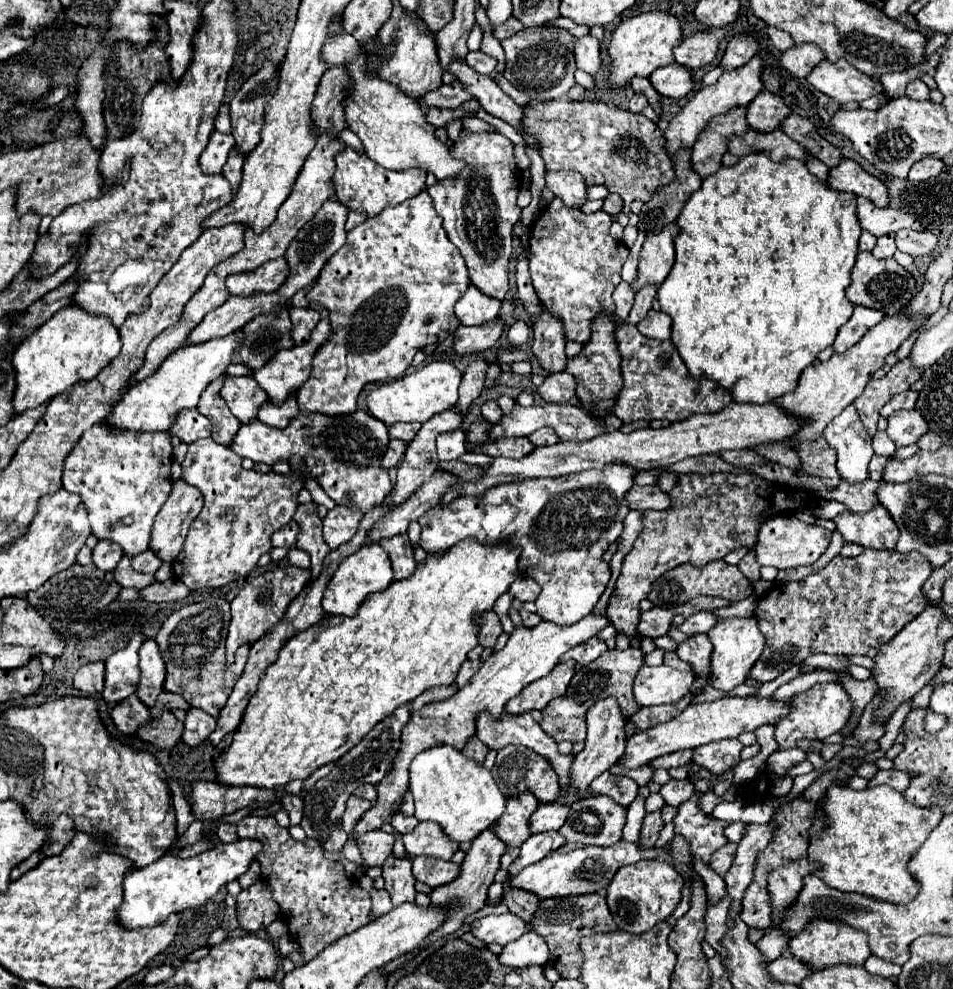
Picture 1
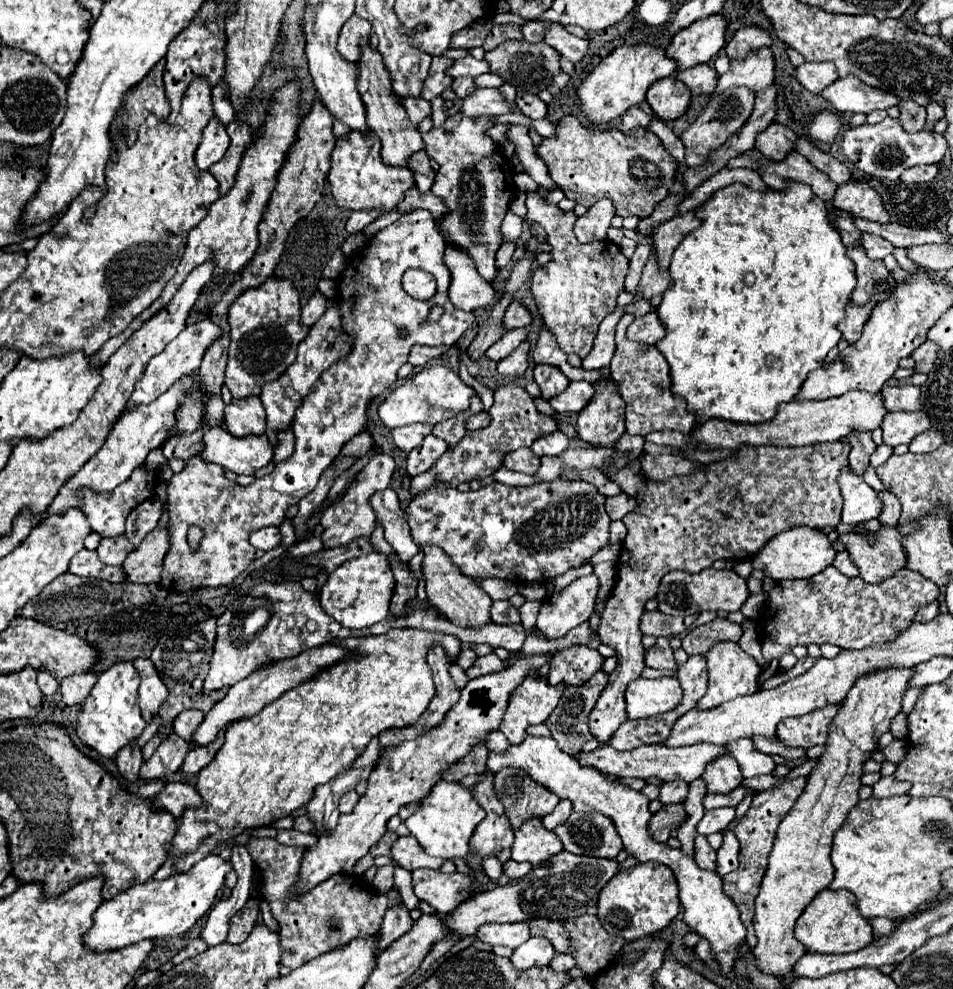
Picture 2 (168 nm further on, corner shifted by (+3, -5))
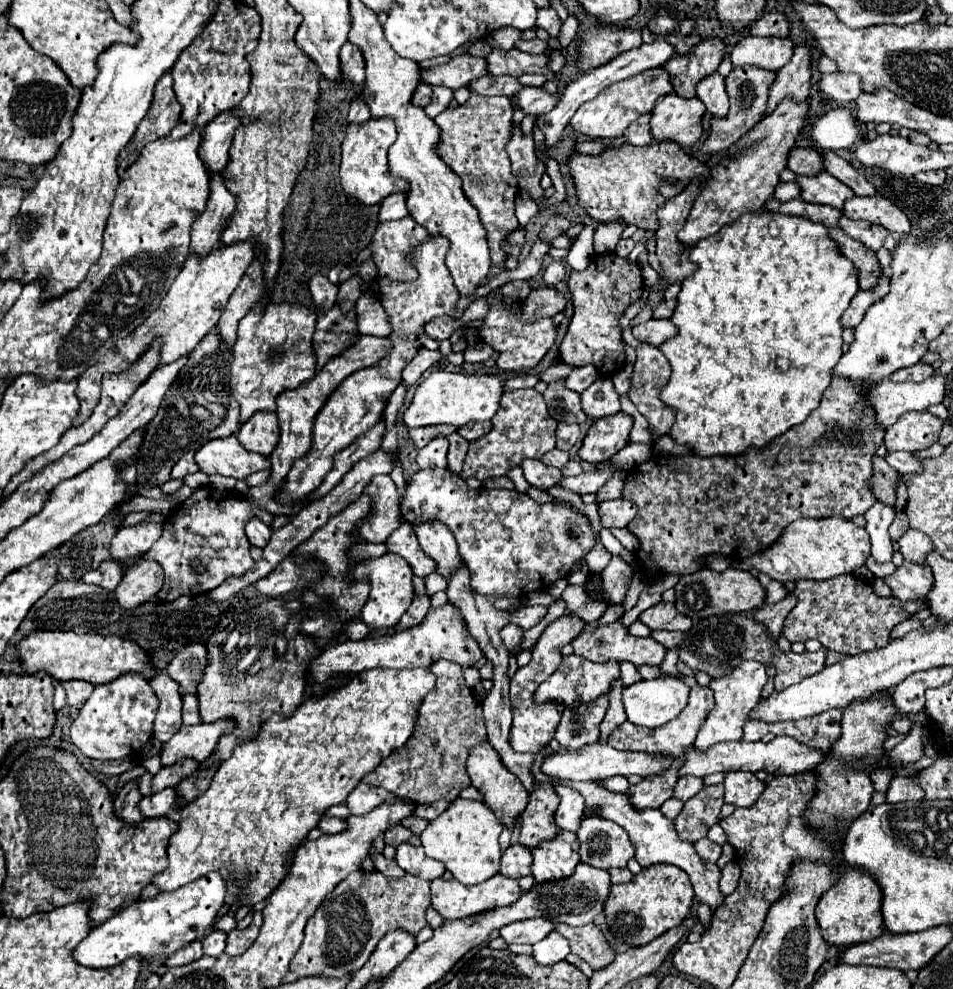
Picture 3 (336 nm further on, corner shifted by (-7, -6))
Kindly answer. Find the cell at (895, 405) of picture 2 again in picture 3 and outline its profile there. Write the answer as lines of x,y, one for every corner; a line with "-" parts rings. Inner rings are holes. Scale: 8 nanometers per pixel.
918,362
918,364
908,366
908,368
904,368
904,370
896,370
896,372
890,376
890,380
892,380
892,382
902,382
902,380
922,382
922,380
926,380
926,378
932,376
932,374
934,374
934,370
932,370
930,364

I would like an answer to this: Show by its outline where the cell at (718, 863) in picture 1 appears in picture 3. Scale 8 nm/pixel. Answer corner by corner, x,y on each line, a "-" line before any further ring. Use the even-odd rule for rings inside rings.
708,838
698,840
694,846
696,846
698,856
700,856
704,862
712,862
712,864
716,864
718,858
720,858
720,854
722,854
722,848
720,848
718,844
714,844
712,840
708,840

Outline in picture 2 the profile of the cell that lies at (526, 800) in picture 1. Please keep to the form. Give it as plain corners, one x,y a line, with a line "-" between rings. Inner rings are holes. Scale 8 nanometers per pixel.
538,817
524,821
522,827
514,829
516,841
512,845
512,859
514,861
530,861
534,867
542,861
548,861
554,853
562,851
560,839
542,827

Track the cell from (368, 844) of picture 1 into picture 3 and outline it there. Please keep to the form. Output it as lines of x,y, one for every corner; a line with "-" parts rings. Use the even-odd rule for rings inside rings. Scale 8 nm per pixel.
402,824
392,826
392,828
386,832
384,840
386,840
386,844
390,844
390,846
394,846
394,848
400,846
400,844
404,844
404,842
414,844
414,846
420,846
420,836
412,834
412,832
410,832
408,828
404,828

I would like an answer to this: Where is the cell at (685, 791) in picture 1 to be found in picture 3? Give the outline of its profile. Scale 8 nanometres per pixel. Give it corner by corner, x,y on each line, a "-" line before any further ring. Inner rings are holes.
680,776
678,784
674,788
674,798
678,798
678,800
690,800
702,788
704,788
702,778
696,778
696,776

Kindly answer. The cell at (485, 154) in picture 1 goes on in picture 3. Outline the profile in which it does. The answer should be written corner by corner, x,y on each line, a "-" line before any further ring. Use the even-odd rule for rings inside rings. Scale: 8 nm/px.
472,92
466,104
448,108
434,118
440,128
438,154
440,158
462,178
462,188
466,198
478,210
480,220
488,234
492,264
502,264
506,254
500,242
518,224
514,216
514,198
518,196
518,182
510,172
510,160
506,154
506,142
512,128
512,106
510,98
504,96
478,96

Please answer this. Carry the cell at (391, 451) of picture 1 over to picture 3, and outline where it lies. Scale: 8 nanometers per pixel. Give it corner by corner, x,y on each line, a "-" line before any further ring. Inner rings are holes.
374,476
366,488
372,496
372,514
356,528
356,536
364,542
386,542
386,538
402,524
400,496
392,478

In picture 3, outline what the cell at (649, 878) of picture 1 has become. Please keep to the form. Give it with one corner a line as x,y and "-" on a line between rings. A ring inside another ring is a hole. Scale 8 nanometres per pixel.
654,864
636,874
634,880
614,884
604,902
604,914
612,934
618,940
626,942
628,946
642,946
678,926
690,914
692,900
694,892
688,874
672,864

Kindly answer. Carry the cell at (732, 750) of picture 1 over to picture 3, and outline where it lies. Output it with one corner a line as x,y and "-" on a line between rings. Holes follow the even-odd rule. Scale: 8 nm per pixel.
730,772
724,780
726,788
726,802
736,808
752,808
760,794
764,792
766,784
756,778
756,774
750,772

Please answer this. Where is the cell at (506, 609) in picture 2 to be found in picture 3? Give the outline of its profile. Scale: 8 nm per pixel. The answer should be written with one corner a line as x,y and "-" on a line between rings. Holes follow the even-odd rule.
524,606
516,614
512,614
512,622
516,622
516,626
520,626
522,630
528,630
536,626
546,616
546,612
546,606

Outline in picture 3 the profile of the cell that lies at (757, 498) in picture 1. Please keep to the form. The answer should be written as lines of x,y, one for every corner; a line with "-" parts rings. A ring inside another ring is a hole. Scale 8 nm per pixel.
834,376
832,384
826,388
820,406
798,426
794,426
792,430
786,432
786,438
782,442
772,442
770,448
764,450
754,450
750,448
746,454
742,456
730,456
730,458
698,458
698,456
652,456
648,462
642,462
638,466
634,466
630,470
630,474
624,480
624,490
622,490
622,498
634,502
638,506
638,514
636,518
628,524
628,530
632,534
638,536
640,540
640,548
634,556
638,556
638,562
642,564
642,568
646,566
654,566
654,570
660,572
680,572
680,574
688,574
688,572
696,572
698,568
702,568
702,556
706,554
724,554
724,556
732,556
732,558
740,558
740,556
752,556
756,552
764,552
768,546
772,546
778,536
784,532
784,528
788,524
792,524
798,518
828,518
828,516
840,516
840,518
854,518
858,514
866,514
866,510
876,502
876,496
870,490
870,478
872,478
872,456
876,454
876,450
880,448
886,430
882,426
878,426
874,422
874,412
864,404
864,396
868,392
868,386
858,386
858,382
852,382
848,378
842,376

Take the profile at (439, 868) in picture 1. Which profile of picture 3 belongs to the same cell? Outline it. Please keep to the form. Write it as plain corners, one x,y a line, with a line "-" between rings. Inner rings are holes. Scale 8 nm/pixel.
496,874
494,878
482,882
482,884
474,884
474,886
464,886
458,880
444,880
444,878
436,878
432,880
432,908
446,920
458,920
458,918
468,918
468,916
476,916
480,912
488,912
500,906
510,906
520,898
522,890
518,886
518,880
506,878
502,874

